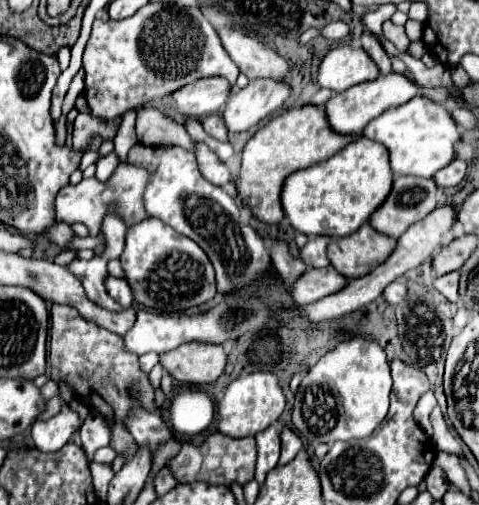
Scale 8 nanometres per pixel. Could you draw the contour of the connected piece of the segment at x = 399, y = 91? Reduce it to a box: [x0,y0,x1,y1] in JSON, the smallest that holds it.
[325,73,417,135]

